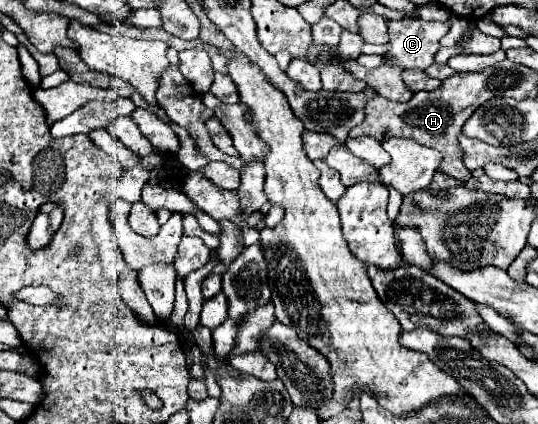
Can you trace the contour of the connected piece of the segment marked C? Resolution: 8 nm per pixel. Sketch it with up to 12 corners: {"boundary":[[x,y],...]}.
{"boundary":[[389,22],[383,64],[425,70],[447,22]]}

